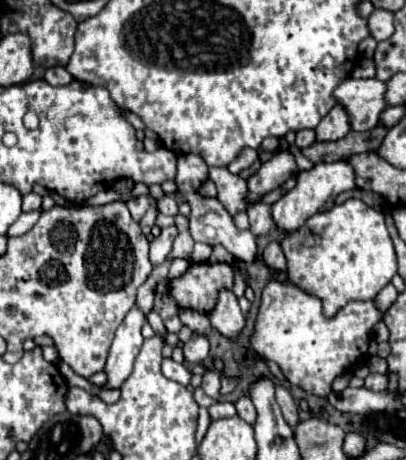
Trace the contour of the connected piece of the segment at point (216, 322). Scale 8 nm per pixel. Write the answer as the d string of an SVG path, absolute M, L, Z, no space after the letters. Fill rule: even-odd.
M221 289L215 307L207 313L211 325L225 337L235 337L243 325L245 325L245 317L239 309L237 297L233 291L229 289Z

